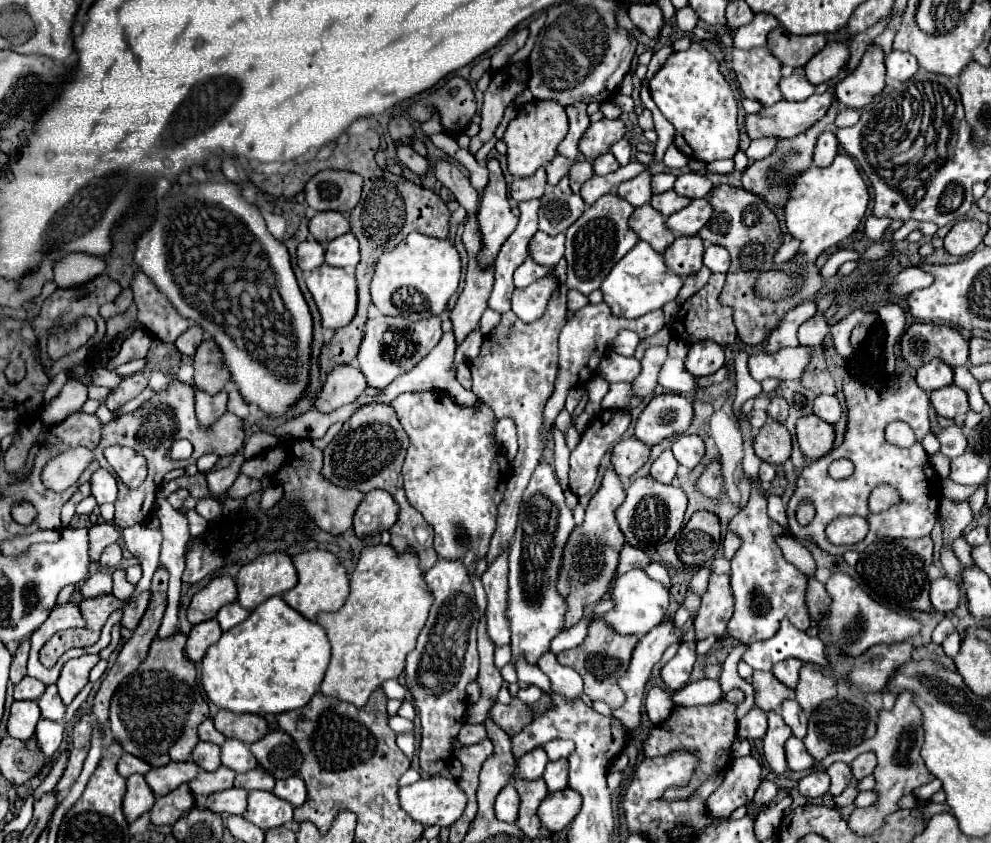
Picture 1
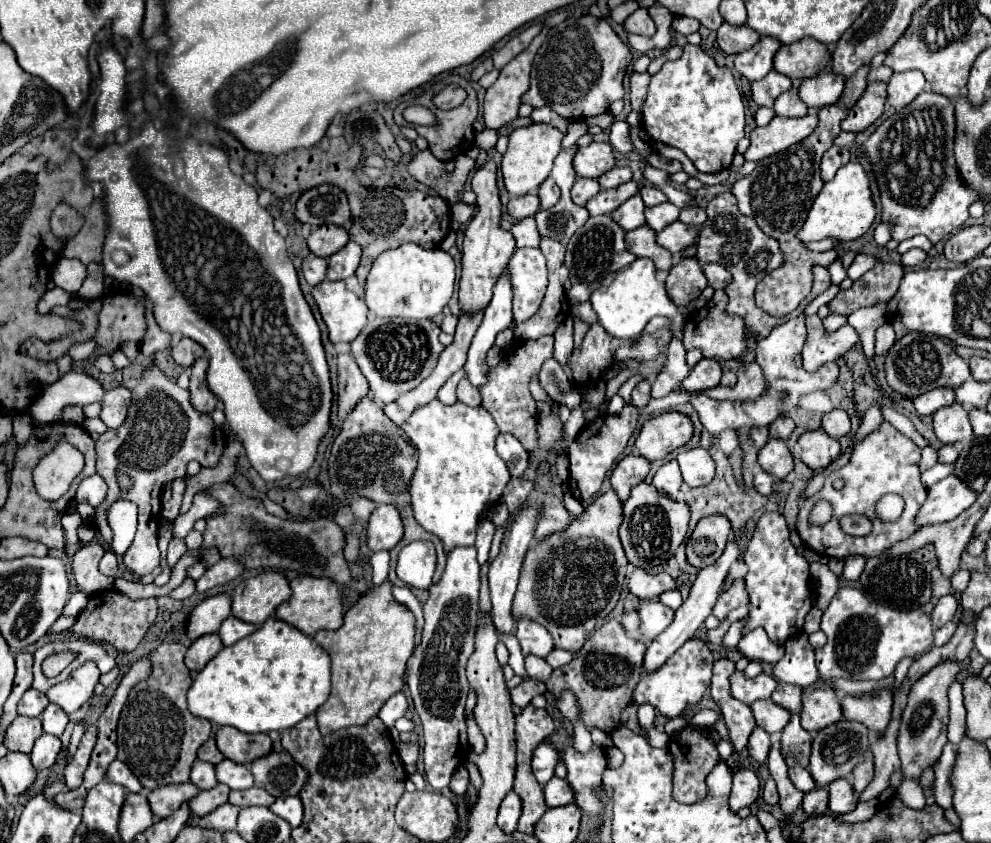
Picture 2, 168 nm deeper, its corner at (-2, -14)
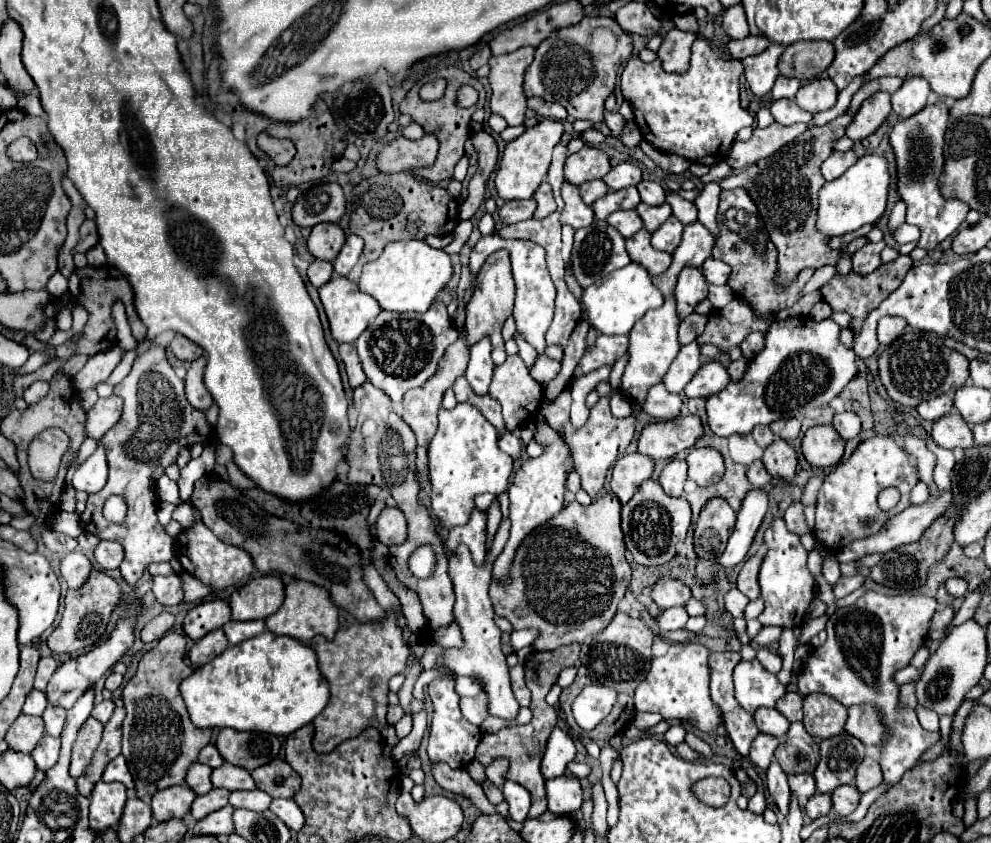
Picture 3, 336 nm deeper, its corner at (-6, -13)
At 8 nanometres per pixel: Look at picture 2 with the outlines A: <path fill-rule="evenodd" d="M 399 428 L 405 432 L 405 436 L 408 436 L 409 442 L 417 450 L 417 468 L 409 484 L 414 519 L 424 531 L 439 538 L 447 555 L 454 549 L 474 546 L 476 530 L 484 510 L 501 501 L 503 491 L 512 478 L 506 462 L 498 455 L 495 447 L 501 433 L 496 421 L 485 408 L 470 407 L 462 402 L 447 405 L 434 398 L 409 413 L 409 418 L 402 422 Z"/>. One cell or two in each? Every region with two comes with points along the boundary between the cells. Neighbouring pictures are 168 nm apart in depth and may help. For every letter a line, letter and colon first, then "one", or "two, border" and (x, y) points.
A: one

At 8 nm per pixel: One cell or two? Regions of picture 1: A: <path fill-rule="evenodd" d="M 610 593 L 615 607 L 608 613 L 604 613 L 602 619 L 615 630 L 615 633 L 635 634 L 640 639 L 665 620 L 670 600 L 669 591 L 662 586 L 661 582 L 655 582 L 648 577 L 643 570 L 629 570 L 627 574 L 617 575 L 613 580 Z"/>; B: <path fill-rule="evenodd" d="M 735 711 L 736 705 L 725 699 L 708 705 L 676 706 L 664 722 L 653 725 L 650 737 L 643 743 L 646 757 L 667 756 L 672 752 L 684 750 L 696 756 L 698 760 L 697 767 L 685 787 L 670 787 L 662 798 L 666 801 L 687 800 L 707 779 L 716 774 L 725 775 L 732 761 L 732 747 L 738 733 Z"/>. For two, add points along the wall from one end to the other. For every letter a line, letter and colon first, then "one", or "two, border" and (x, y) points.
A: one
B: one

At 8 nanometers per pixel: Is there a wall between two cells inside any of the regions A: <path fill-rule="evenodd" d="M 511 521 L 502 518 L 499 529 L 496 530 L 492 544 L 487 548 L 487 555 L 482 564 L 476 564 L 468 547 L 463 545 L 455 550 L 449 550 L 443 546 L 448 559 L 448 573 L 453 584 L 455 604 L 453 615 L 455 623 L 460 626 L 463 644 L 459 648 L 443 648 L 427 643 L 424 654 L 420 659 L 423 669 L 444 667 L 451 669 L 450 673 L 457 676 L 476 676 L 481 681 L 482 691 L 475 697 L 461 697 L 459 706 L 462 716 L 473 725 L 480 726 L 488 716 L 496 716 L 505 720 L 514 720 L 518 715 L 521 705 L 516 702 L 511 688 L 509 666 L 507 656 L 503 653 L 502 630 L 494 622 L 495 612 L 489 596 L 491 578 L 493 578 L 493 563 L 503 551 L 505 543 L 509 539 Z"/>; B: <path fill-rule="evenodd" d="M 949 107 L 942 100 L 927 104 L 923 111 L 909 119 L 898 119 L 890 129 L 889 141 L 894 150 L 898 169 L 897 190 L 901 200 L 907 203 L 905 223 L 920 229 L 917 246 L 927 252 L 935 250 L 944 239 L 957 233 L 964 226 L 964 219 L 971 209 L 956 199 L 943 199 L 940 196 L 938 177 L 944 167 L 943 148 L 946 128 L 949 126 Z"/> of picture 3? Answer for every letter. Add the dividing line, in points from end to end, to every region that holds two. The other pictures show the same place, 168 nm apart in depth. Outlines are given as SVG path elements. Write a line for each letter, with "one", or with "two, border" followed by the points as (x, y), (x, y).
A: two, border (482, 687), (487, 695), (487, 711), (489, 715)
B: one

